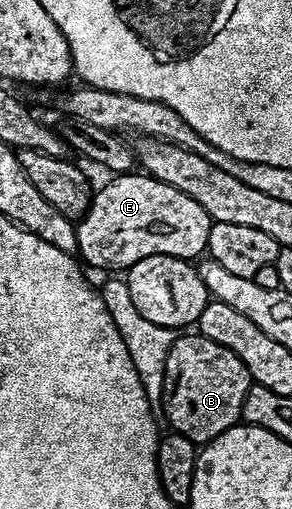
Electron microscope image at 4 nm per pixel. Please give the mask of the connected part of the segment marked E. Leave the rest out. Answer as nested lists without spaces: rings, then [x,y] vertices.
[[[143,172],[119,173],[110,180],[93,193],[89,210],[76,226],[77,253],[88,266],[90,264],[98,268],[106,266],[126,270],[146,257],[172,256],[193,261],[197,259],[196,256],[201,257],[207,251],[211,218],[198,202],[193,201],[183,191]]]

